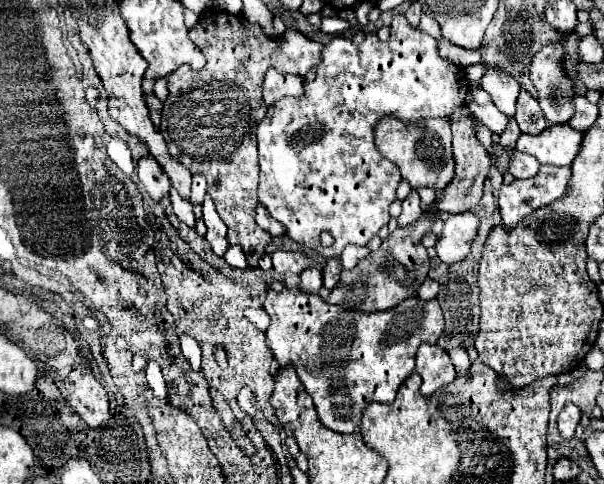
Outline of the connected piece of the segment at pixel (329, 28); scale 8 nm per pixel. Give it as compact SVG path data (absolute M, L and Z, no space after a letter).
M322 18L322 24L320 24L320 30L322 32L328 32L328 34L336 34L336 32L344 32L348 30L350 24L340 20L340 18Z

